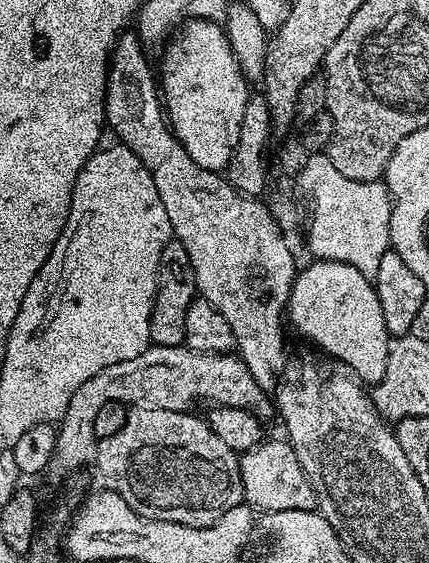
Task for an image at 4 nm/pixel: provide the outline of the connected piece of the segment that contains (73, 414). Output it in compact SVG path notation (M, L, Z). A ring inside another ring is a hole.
M147 345L146 350L136 359L124 359L104 367L100 375L92 375L80 387L68 403L68 411L60 419L56 451L50 460L49 476L66 477L81 465L95 460L100 438L94 434L96 411L104 403L116 403L134 407L141 403L147 409L167 409L186 411L191 408L190 401L211 401L209 404L223 409L249 409L255 414L271 412L272 401L262 388L252 379L242 358L233 352L198 353L180 345Z

